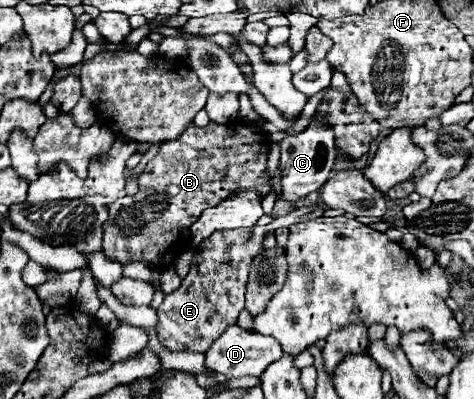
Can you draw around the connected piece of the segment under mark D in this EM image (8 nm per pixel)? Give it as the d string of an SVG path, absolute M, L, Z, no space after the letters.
M231 325L223 337L219 337L211 349L205 353L205 367L215 373L223 373L227 377L241 377L241 375L261 375L273 361L283 355L281 345L273 337L265 337L259 333L245 331L237 325Z

